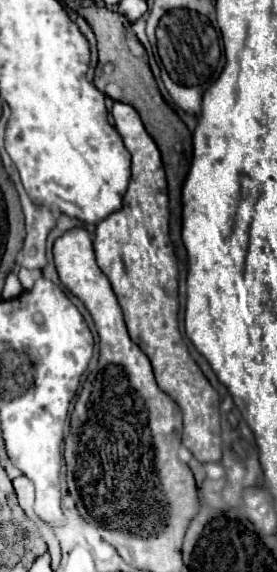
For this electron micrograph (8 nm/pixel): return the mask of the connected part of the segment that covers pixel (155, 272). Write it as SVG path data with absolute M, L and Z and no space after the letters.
M116 101L112 107L116 131L122 135L126 149L132 155L132 179L126 195L122 197L122 209L110 213L96 225L94 251L98 267L110 279L110 285L124 311L130 339L148 355L154 367L158 387L168 393L182 409L184 435L182 443L192 451L200 463L220 461L222 437L220 437L220 413L218 393L204 377L196 361L190 357L186 343L178 329L178 260L168 235L168 193L166 175L156 143L150 143L150 135L144 123L128 103Z

